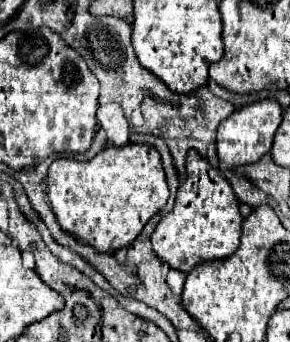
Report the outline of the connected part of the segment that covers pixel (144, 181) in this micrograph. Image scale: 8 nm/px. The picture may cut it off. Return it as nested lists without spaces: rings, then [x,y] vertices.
[[[126,144],[122,148],[110,146],[98,152],[92,160],[84,162],[70,158],[56,158],[50,164],[46,184],[48,184],[48,198],[58,224],[70,236],[90,244],[96,252],[114,252],[124,246],[130,246],[134,238],[142,232],[144,224],[158,210],[162,210],[168,200],[168,184],[162,170],[162,160],[156,148],[152,148],[150,144]]]

